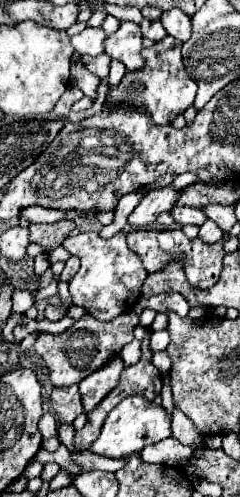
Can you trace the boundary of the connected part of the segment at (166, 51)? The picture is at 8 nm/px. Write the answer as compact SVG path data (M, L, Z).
M164 37L154 47L144 49L142 57L146 59L146 67L140 71L128 71L122 83L112 91L106 107L118 105L118 103L146 107L156 125L172 123L176 115L184 113L194 103L194 97L196 97L196 83L188 77L184 69L180 49L182 49L182 43L178 43L174 37Z

